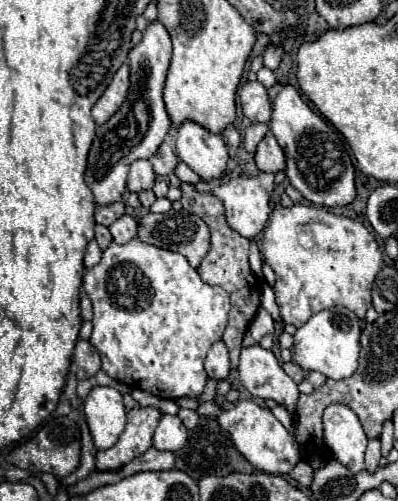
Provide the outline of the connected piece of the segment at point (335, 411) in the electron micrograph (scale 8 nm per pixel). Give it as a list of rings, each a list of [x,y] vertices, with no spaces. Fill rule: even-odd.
[[[330,405],[324,411],[324,439],[332,459],[358,473],[364,469],[366,435],[356,413],[346,405]]]

